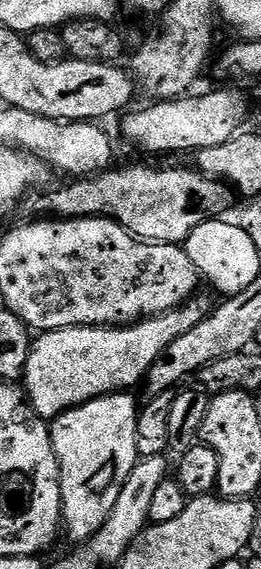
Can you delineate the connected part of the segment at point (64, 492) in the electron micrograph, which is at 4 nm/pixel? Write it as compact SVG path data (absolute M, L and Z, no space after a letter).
M131 393L101 395L98 399L70 407L50 424L53 449L59 458L63 527L75 541L92 539L105 525L121 489L133 473L137 453L137 417L140 404Z

